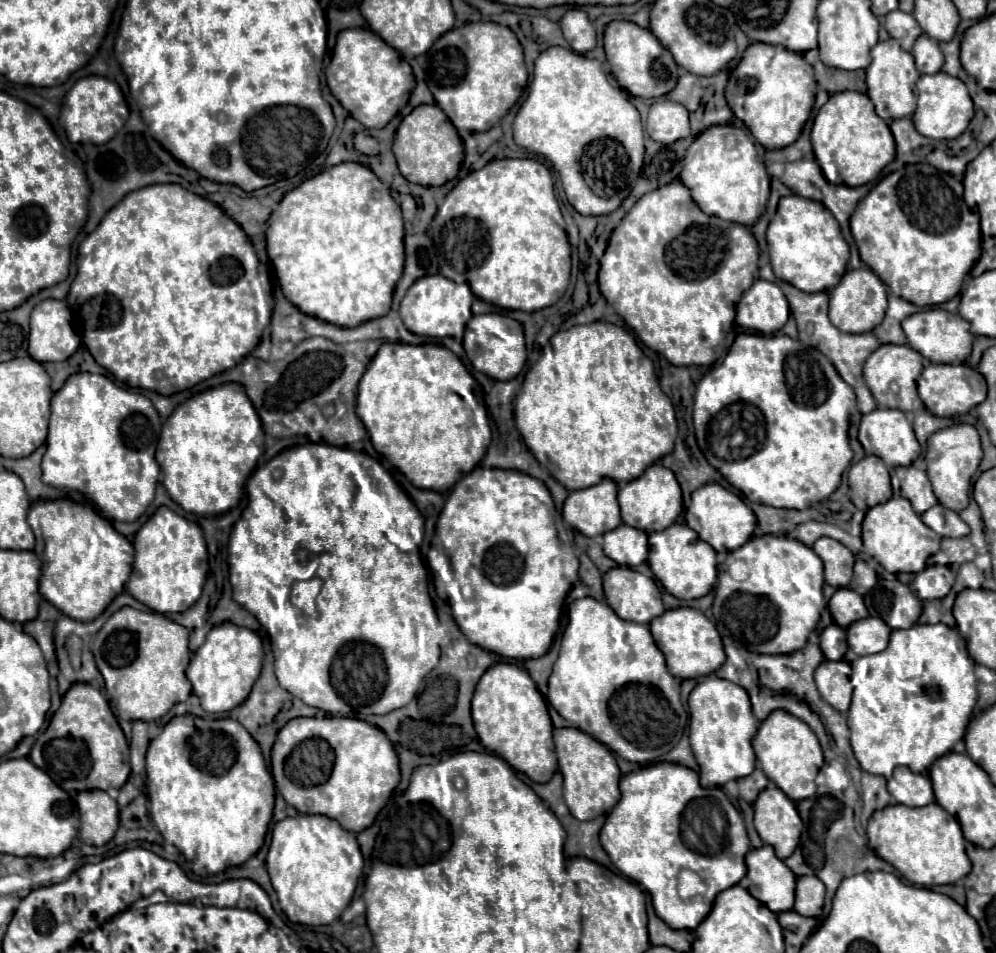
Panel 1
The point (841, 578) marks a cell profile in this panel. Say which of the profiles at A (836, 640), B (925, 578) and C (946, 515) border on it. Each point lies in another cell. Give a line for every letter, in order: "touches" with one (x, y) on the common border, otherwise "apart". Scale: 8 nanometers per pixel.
A: apart
B: apart
C: apart

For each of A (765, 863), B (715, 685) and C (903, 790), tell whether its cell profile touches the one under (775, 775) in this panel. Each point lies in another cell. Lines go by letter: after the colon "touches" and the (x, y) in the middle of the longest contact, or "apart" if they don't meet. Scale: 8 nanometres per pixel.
A: apart
B: touches (752, 745)
C: apart

